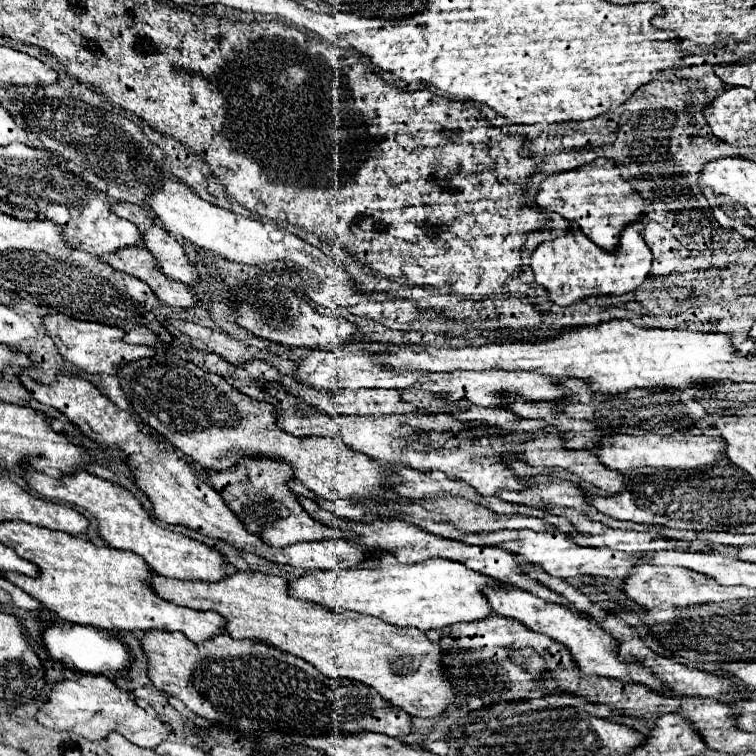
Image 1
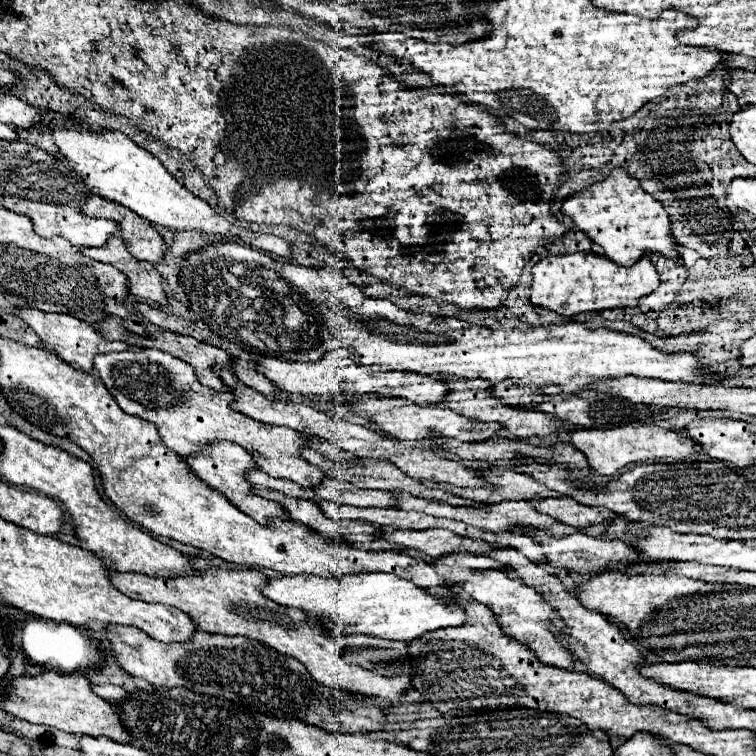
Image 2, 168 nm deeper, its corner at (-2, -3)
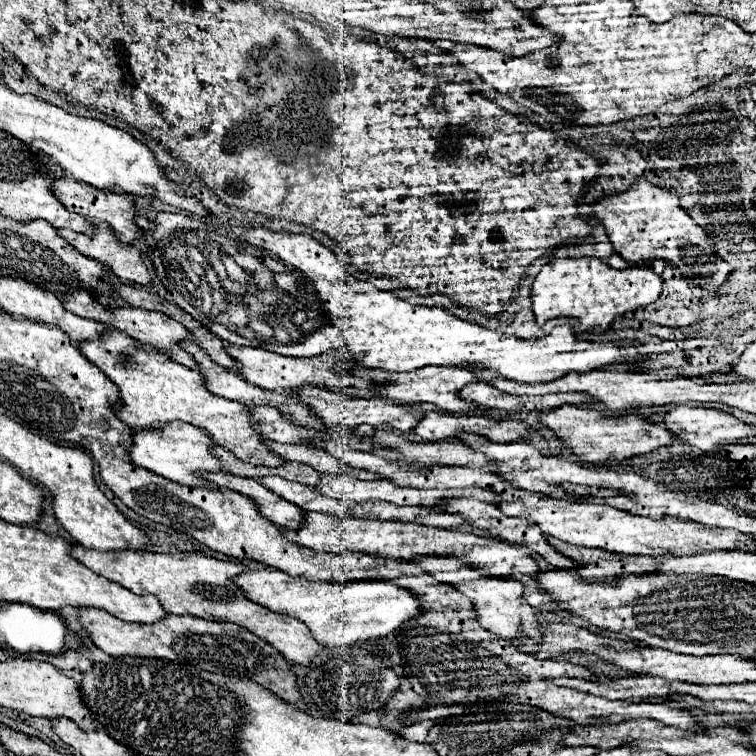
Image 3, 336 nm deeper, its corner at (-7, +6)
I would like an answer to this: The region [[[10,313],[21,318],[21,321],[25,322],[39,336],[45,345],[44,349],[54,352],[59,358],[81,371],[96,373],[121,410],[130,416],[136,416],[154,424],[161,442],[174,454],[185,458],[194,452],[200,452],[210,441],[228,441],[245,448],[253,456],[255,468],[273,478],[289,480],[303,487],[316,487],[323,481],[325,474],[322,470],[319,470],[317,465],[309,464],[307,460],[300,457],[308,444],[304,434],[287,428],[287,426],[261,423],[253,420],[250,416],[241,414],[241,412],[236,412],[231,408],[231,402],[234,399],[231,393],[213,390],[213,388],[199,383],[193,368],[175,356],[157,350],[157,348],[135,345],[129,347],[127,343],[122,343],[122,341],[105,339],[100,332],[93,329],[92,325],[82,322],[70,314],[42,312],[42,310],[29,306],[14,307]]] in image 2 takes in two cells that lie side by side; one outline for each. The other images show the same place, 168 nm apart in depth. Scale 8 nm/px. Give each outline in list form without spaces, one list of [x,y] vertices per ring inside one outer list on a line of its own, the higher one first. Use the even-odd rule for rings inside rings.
[[[29,306],[14,307],[10,310],[10,313],[21,318],[21,321],[25,322],[39,336],[41,342],[45,345],[44,349],[54,352],[59,358],[81,371],[93,371],[93,359],[95,359],[96,354],[130,348],[127,343],[122,343],[122,341],[105,339],[100,332],[93,329],[92,325],[82,322],[78,318],[70,316],[70,314],[42,312],[42,310]]]
[[[134,345],[122,351],[96,354],[93,359],[93,372],[103,381],[105,388],[121,410],[130,416],[136,416],[154,424],[163,445],[178,456],[185,458],[194,452],[200,452],[210,441],[228,441],[245,448],[253,456],[255,468],[273,478],[289,480],[303,487],[316,487],[325,477],[317,465],[309,464],[307,460],[300,457],[308,444],[304,434],[287,426],[261,423],[241,412],[236,412],[231,408],[231,402],[234,399],[231,393],[213,390],[199,383],[189,364],[162,350]]]

